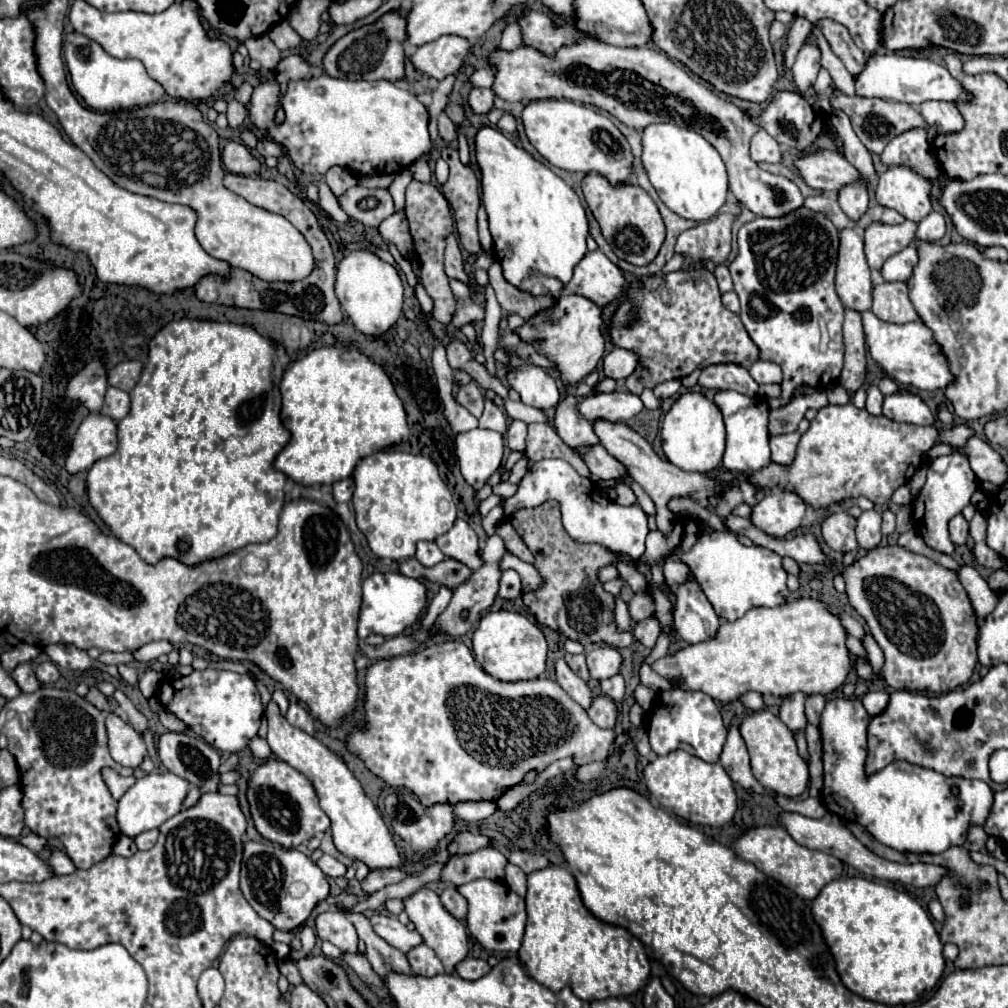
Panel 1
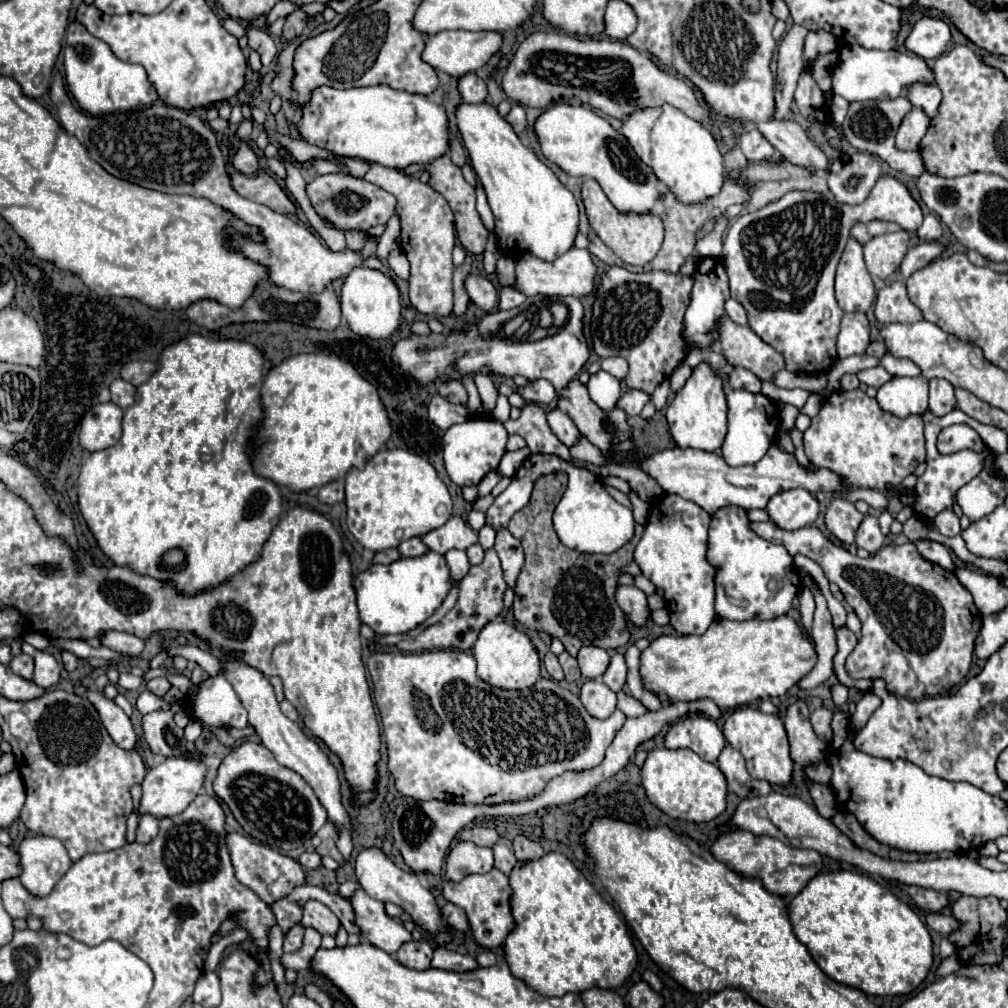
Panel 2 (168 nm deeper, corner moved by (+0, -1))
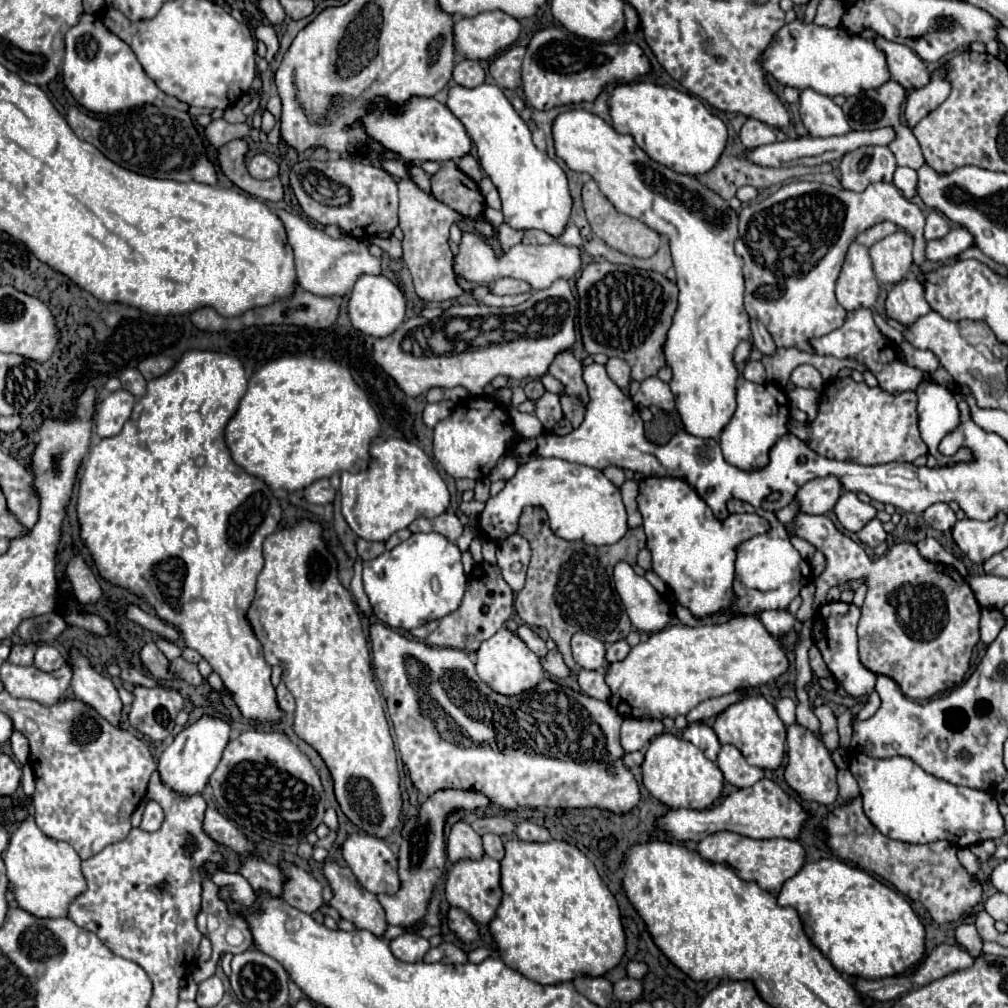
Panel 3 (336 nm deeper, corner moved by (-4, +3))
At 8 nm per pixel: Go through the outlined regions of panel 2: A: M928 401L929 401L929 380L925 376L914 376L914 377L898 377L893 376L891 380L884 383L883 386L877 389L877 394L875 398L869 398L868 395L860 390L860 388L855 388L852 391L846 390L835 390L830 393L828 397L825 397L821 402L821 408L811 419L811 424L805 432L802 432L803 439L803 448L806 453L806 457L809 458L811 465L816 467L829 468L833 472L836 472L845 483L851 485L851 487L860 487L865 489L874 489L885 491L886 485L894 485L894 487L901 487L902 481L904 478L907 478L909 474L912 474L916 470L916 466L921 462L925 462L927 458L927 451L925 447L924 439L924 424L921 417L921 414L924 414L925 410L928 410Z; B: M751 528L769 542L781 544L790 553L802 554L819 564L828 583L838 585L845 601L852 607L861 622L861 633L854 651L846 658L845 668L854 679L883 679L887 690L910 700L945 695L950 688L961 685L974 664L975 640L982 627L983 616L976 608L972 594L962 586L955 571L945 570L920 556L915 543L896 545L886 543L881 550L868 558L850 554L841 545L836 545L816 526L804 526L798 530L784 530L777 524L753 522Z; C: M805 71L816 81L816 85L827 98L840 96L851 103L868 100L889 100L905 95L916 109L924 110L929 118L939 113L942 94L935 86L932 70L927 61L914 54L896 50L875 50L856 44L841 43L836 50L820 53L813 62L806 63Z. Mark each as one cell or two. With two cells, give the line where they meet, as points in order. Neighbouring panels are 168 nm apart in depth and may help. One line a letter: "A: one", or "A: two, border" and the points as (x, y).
A: two, border (875, 396), (875, 400), (884, 410), (897, 416), (905, 417), (909, 413), (920, 415)
B: one
C: two, border (934, 85), (928, 84), (925, 81), (913, 81), (903, 88), (904, 94)

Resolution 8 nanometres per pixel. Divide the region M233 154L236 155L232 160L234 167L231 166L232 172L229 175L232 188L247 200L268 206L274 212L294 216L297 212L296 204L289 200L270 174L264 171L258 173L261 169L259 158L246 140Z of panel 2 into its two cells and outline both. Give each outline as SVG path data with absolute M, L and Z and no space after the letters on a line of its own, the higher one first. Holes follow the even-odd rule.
M244 140L240 147L233 152L234 160L232 160L232 170L240 171L241 174L247 174L247 176L255 175L260 170L259 158L254 153L251 146Z
M232 170L229 175L232 188L247 200L252 200L257 204L263 204L280 214L294 216L297 212L296 204L291 202L270 174L262 171L260 174L247 176L240 171Z

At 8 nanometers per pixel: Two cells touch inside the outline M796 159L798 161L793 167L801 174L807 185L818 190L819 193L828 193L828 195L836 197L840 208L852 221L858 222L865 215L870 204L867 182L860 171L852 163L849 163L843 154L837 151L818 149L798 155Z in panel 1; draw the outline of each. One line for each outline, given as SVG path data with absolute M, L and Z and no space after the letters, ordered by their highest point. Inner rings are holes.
M812 150L796 159L794 169L807 185L819 193L836 197L844 186L864 180L860 171L837 151Z
M865 180L846 185L836 196L840 208L852 221L858 222L869 207L869 194Z

